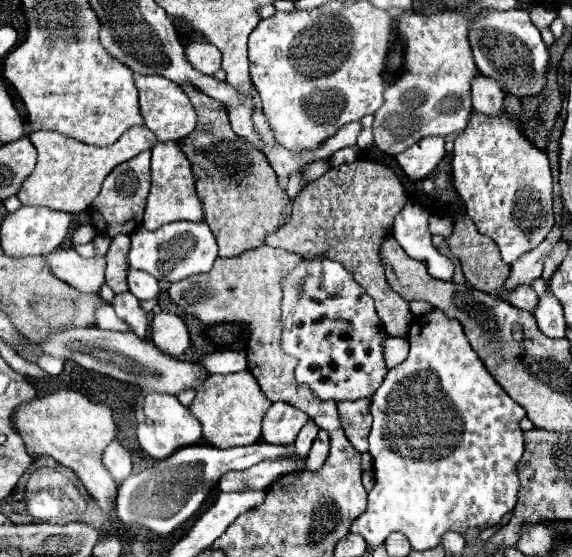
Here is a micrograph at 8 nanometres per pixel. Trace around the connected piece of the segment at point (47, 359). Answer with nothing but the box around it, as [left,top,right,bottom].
[38,356,64,376]

